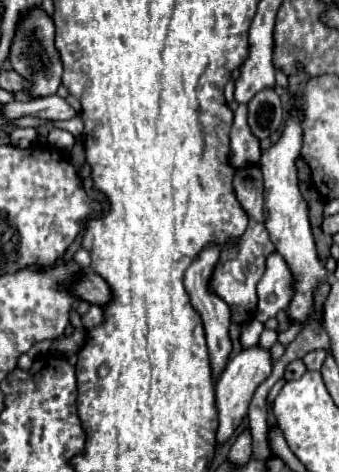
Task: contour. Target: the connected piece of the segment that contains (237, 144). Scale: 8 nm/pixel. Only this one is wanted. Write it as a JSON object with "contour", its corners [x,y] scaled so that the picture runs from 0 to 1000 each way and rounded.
{"contour":[[[705,222],[693,235],[693,261],[681,269],[681,345],[693,354],[758,350],[770,337],[764,294],[735,282],[729,227]]]}

